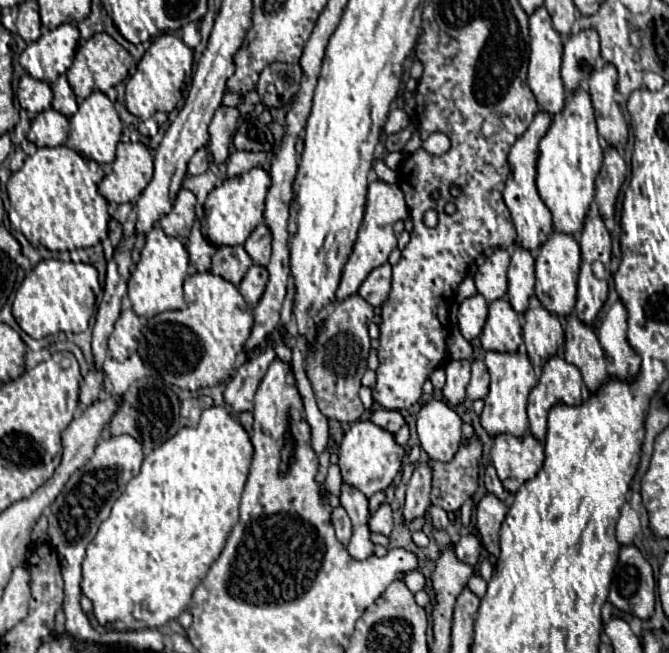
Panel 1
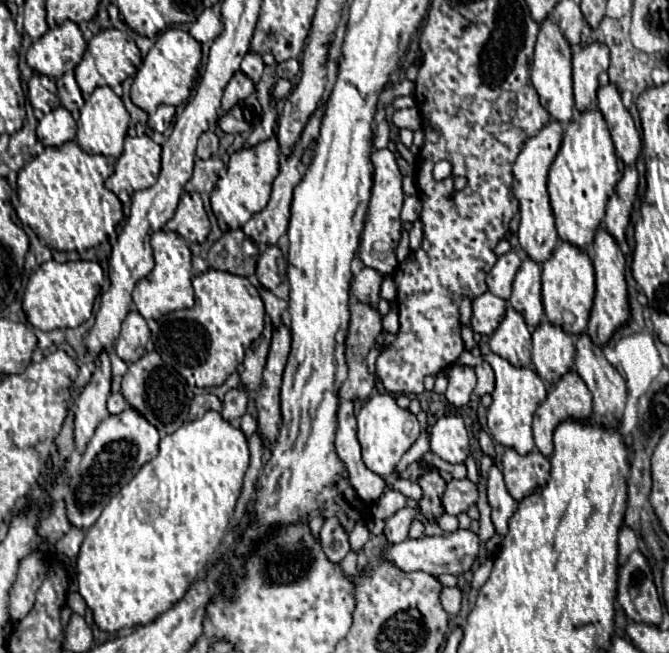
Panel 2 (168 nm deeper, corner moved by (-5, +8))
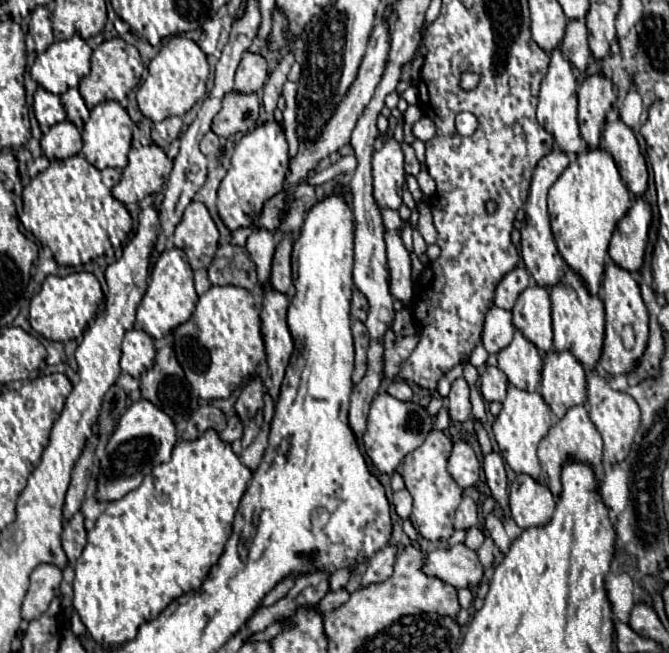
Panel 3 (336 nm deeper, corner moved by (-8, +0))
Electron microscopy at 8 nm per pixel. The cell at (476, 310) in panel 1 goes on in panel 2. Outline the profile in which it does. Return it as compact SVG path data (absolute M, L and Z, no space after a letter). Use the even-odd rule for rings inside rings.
M491 292L481 294L479 298L473 300L473 316L471 316L471 326L475 332L491 336L493 330L497 330L501 318L505 316L507 302L503 298L493 296Z

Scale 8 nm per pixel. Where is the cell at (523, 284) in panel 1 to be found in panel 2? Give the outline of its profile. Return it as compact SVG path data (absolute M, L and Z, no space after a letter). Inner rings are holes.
M529 258L523 260L513 282L509 304L525 318L531 328L539 326L545 320L541 302L541 266L537 262Z

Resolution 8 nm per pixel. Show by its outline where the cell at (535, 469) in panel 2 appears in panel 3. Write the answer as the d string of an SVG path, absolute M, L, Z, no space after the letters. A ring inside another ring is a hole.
M518 474L510 484L510 512L520 528L542 526L554 510L554 496L542 480Z

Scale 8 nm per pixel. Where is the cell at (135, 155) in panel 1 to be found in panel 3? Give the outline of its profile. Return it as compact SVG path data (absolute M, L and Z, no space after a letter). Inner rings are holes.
M156 144L132 148L128 154L128 166L122 172L120 182L112 188L112 196L122 204L140 202L160 192L172 172L172 160Z

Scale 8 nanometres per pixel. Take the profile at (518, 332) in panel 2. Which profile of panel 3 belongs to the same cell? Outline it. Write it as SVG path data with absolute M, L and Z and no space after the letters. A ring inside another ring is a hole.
M516 330L514 340L498 352L498 368L508 376L516 388L534 392L540 380L540 354L538 348Z

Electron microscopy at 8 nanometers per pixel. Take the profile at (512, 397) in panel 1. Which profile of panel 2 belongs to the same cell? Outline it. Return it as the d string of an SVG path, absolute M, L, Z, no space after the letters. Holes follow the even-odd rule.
M489 354L485 356L485 360L493 366L495 380L497 380L495 392L493 392L493 404L487 410L489 430L499 444L503 444L505 448L513 448L517 450L517 454L525 456L535 448L533 434L531 434L531 422L533 422L533 414L537 406L545 400L547 386L537 376L537 372L531 368L515 368L497 354Z

